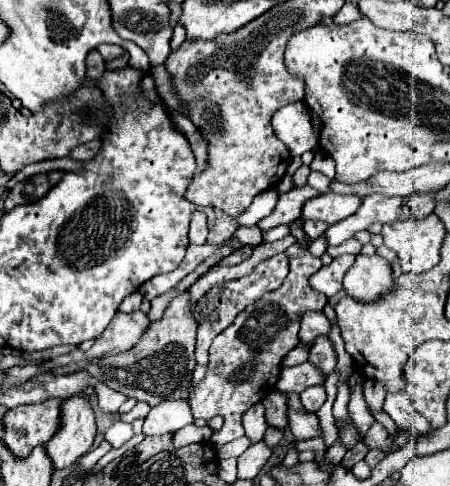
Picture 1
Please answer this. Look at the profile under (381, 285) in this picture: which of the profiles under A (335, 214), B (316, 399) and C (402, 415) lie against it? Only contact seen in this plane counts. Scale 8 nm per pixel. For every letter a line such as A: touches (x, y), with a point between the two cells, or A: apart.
A: apart
B: apart
C: apart

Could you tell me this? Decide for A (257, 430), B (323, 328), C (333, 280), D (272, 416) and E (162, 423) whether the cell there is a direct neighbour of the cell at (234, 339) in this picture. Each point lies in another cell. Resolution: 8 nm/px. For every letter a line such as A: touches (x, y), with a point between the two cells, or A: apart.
A: touches (243, 414)
B: touches (300, 322)
C: touches (313, 288)
D: touches (267, 394)
E: touches (189, 408)

